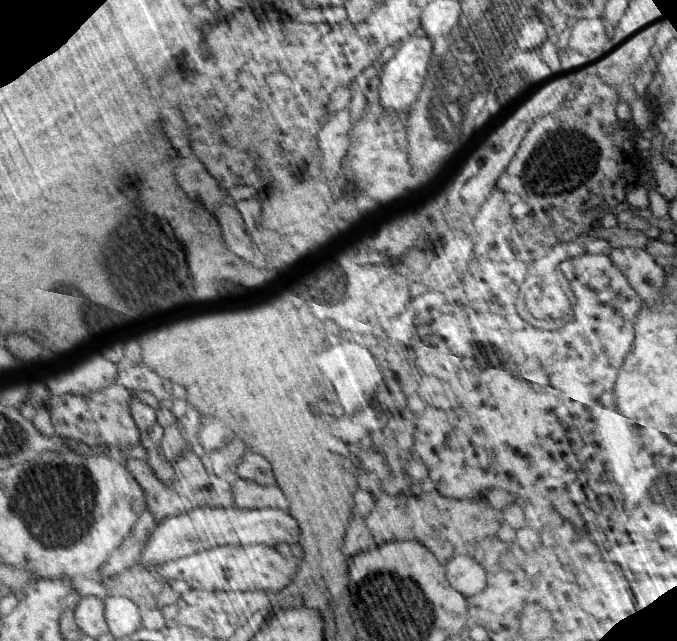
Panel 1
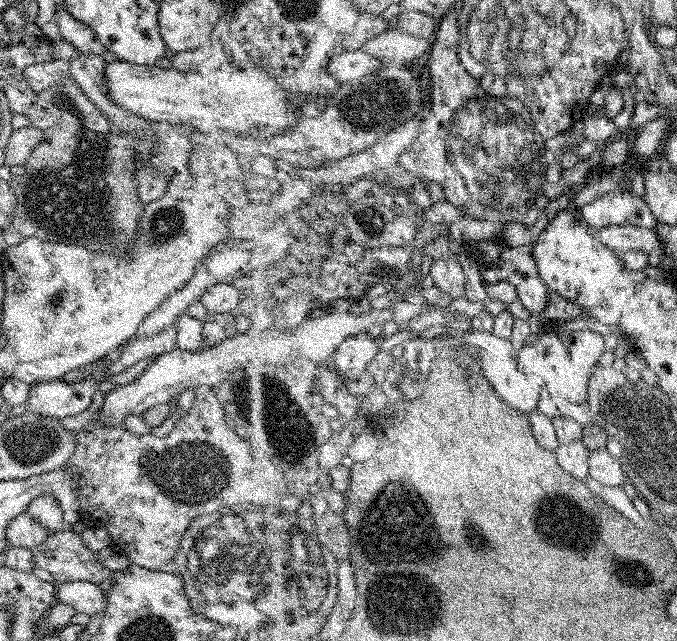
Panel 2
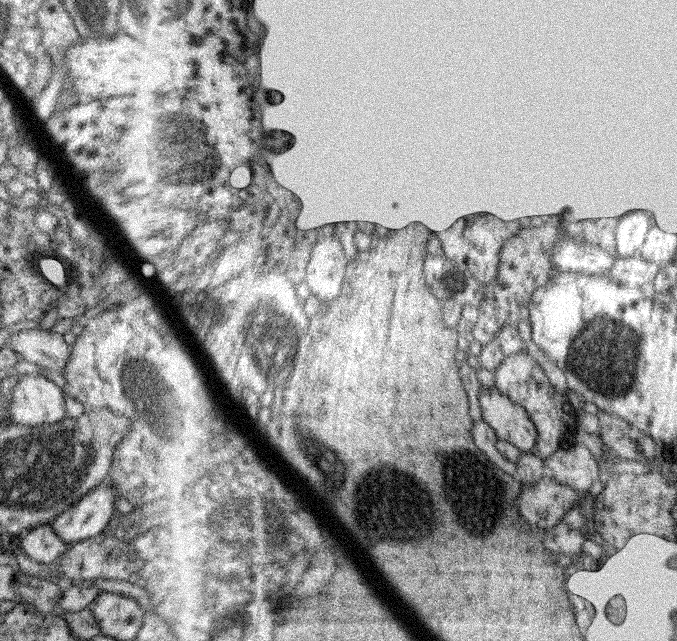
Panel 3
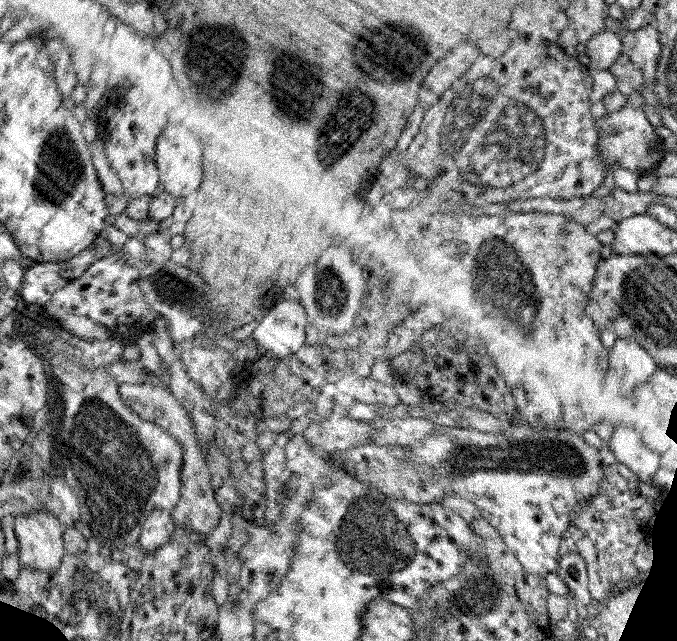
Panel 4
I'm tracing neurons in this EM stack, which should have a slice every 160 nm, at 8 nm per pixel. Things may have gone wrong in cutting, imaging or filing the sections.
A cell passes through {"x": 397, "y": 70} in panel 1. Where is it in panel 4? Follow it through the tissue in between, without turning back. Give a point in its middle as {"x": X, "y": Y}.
{"x": 642, "y": 234}

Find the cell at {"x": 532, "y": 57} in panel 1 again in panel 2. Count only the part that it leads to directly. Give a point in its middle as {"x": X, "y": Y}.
{"x": 43, "y": 509}

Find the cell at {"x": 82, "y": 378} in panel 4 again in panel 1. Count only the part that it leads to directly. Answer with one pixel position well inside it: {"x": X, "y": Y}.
{"x": 399, "y": 595}

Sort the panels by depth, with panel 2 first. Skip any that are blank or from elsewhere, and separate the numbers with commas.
2, 4, 3, 1

